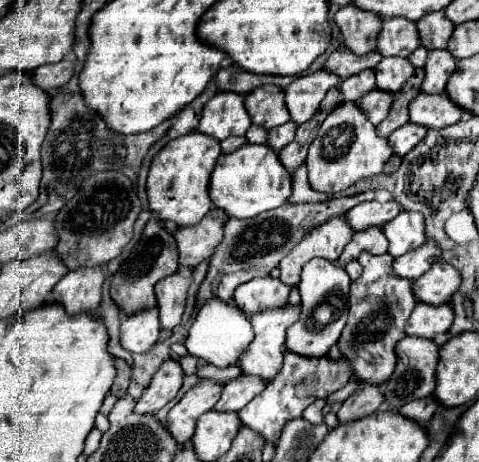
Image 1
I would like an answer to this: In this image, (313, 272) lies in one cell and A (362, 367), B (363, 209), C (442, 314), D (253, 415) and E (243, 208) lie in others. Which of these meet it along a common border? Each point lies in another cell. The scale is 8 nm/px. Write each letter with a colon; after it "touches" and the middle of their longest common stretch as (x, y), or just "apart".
A: touches (348, 312)
B: apart
C: apart
D: touches (304, 354)
E: apart

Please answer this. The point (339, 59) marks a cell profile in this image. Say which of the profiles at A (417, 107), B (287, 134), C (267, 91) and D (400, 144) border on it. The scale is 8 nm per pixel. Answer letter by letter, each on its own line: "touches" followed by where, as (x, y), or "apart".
A: apart
B: apart
C: apart
D: apart

